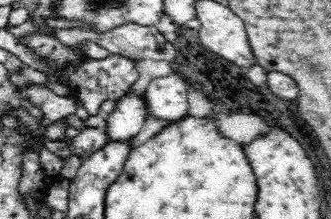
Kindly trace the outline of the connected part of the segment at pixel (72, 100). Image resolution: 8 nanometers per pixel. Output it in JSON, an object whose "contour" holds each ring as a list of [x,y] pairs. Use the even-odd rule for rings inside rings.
{"contour":[[[30,84],[20,88],[31,104],[43,112],[45,124],[51,124],[56,120],[74,114],[78,97],[72,95],[58,96],[44,85]]]}

